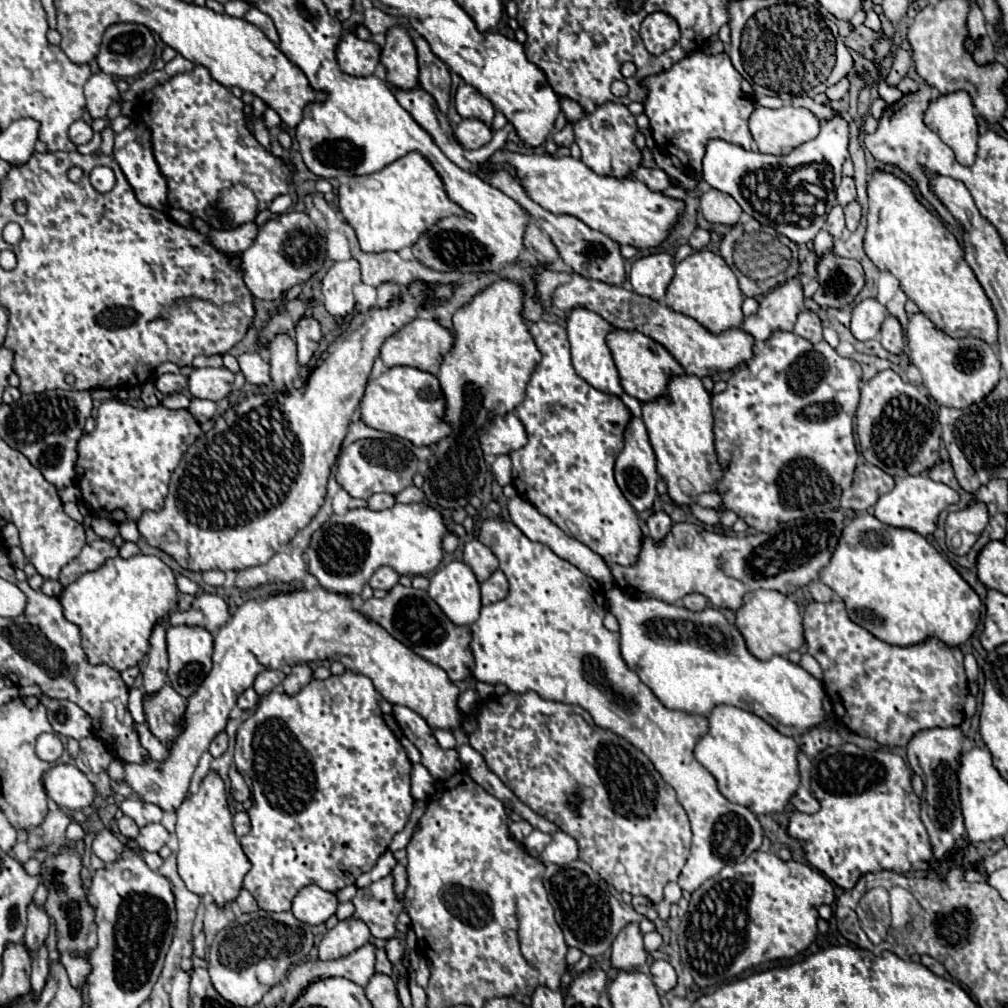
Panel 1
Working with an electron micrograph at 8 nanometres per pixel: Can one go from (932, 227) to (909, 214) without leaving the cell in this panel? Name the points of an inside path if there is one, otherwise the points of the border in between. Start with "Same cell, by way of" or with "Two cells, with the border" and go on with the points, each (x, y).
Same cell, by way of (920, 225)

